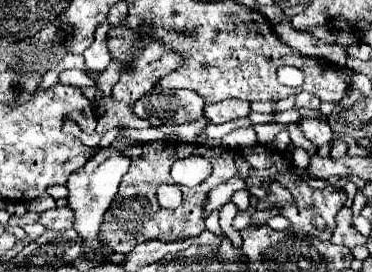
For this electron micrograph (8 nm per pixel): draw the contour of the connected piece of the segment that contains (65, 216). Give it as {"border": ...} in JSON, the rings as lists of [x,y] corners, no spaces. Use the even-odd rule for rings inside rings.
{"border":[[[54,207],[50,211],[44,211],[40,215],[40,223],[46,229],[56,229],[56,231],[66,231],[74,227],[74,213],[70,207]]]}

